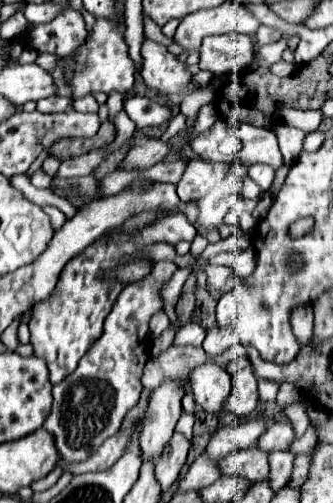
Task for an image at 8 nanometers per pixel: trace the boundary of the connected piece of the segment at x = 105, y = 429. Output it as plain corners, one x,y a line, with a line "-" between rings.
161,259
141,281
129,283
117,297
103,329
103,337
85,353
79,367
53,387
53,407
45,429
53,433
59,453
67,461
85,461
93,449
115,435
125,415
137,405
141,395
141,373
149,359
149,319
161,311
161,285
175,273
173,261

